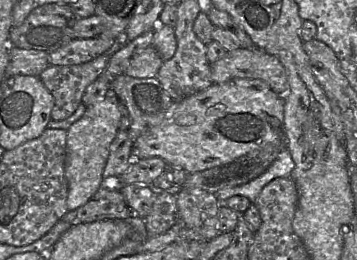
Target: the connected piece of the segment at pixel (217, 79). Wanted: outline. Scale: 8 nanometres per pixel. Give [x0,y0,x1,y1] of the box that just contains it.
[210,47,288,96]

